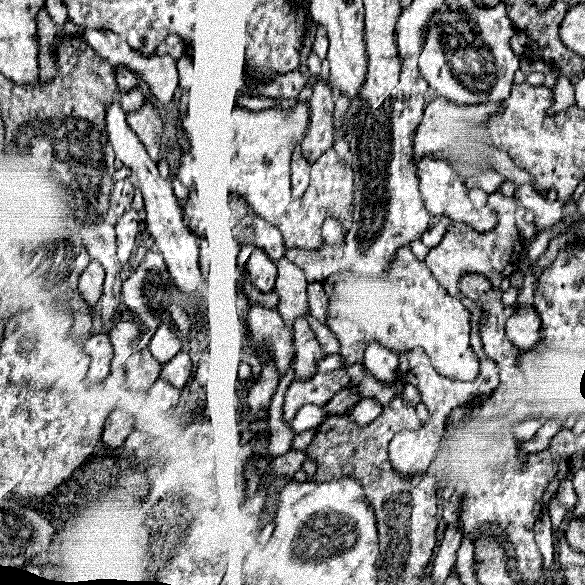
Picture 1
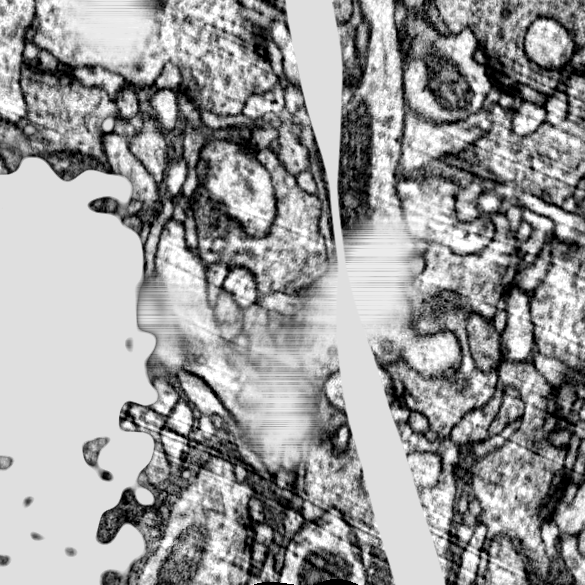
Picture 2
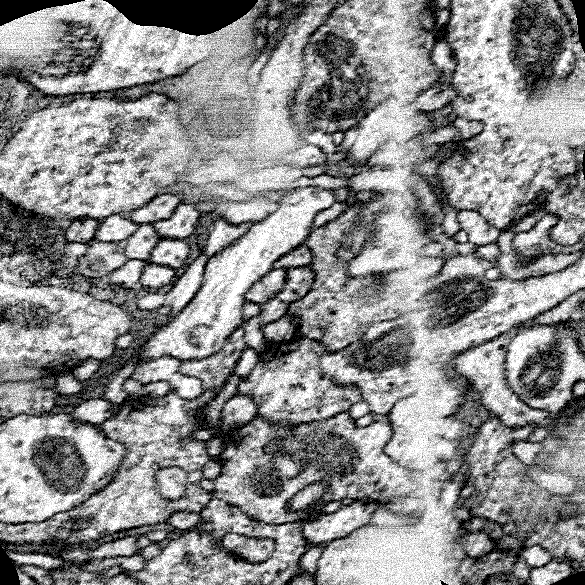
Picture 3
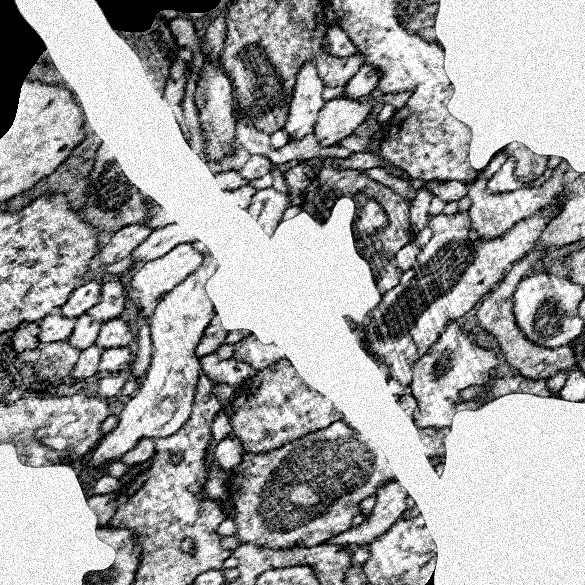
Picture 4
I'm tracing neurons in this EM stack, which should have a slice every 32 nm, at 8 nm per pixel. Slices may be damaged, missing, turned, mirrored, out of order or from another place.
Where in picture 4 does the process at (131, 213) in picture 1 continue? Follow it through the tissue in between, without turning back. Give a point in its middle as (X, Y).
(163, 240)

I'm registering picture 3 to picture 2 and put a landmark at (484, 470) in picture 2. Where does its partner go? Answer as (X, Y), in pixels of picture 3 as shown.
(192, 545)

